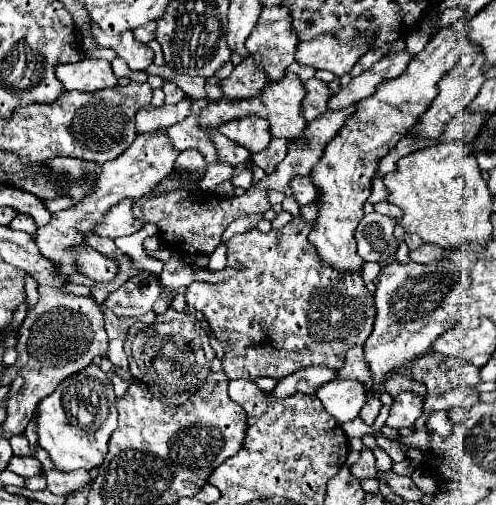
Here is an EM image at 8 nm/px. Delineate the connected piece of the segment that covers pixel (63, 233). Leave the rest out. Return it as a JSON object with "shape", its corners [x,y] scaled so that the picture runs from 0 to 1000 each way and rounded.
{"shape":[[[331,257],[306,265],[278,265],[250,305],[242,305],[226,321],[206,325],[206,337],[190,360],[185,388],[173,388],[157,408],[105,424],[105,436],[93,448],[77,451],[73,483],[81,483],[81,499],[89,499],[89,507],[97,507],[101,515],[113,515],[113,523],[121,523],[121,539],[129,539],[129,550],[137,554],[137,543],[153,539],[153,531],[145,531],[145,499],[137,499],[137,491],[153,483],[169,483],[165,463],[181,459],[190,444],[198,444],[210,432],[210,420],[218,420],[222,408],[230,408],[246,392],[274,396],[298,384],[327,352],[335,352],[347,341],[355,313],[359,313],[359,297],[347,289]]]}

